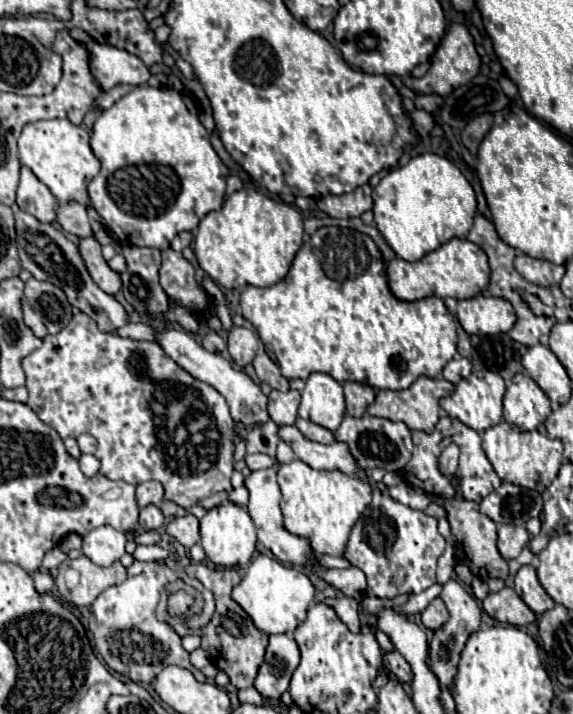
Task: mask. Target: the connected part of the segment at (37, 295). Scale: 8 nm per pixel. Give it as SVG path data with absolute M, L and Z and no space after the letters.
M34 277L26 281L22 309L26 325L38 337L58 333L72 319L72 305L68 303L64 291Z

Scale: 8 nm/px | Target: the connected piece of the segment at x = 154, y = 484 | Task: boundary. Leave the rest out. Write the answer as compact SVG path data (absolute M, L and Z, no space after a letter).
M146 481L146 483L140 483L136 487L136 499L138 499L138 507L140 509L150 505L150 503L160 505L162 497L164 497L164 487L158 481Z

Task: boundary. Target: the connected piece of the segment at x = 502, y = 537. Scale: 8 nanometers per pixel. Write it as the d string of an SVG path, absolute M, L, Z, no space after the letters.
M500 524L497 526L497 547L504 559L514 559L520 551L528 545L530 535L524 527L514 524Z

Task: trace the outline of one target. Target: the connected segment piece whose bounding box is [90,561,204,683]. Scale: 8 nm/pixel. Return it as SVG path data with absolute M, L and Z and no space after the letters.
M134 561L128 569L128 579L120 585L108 587L98 595L90 607L90 631L94 633L102 659L116 673L136 681L150 683L162 667L178 665L192 671L198 681L204 681L200 669L190 663L188 651L182 649L178 633L164 621L156 619L156 605L164 587L180 577L180 571L172 571L166 563L158 561Z

